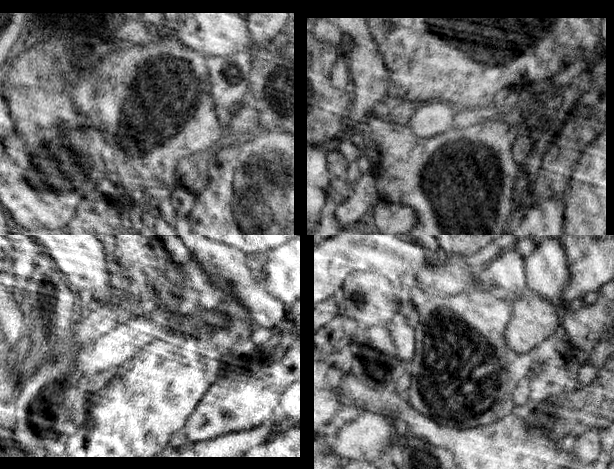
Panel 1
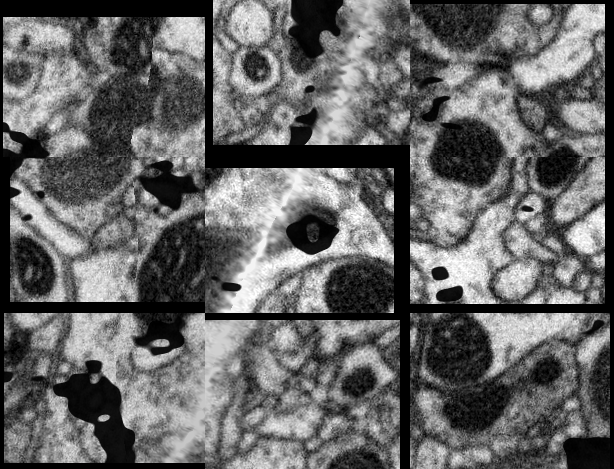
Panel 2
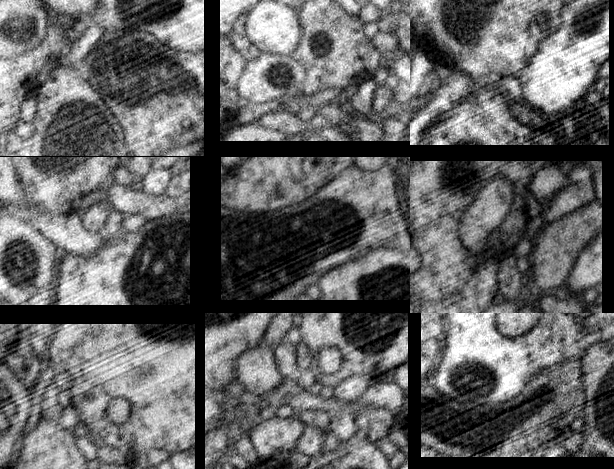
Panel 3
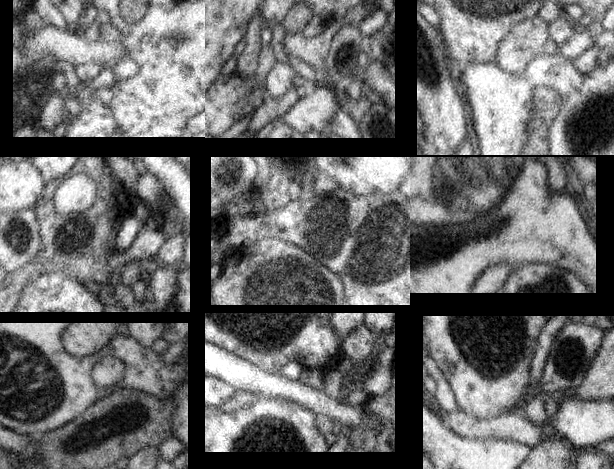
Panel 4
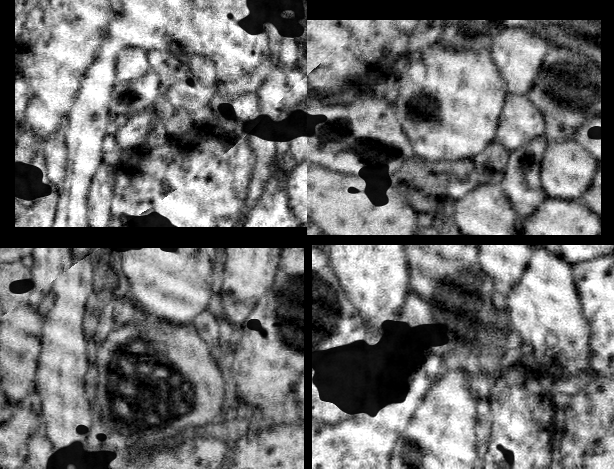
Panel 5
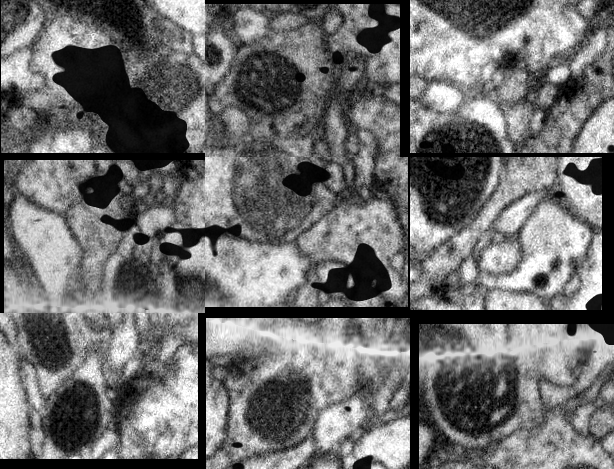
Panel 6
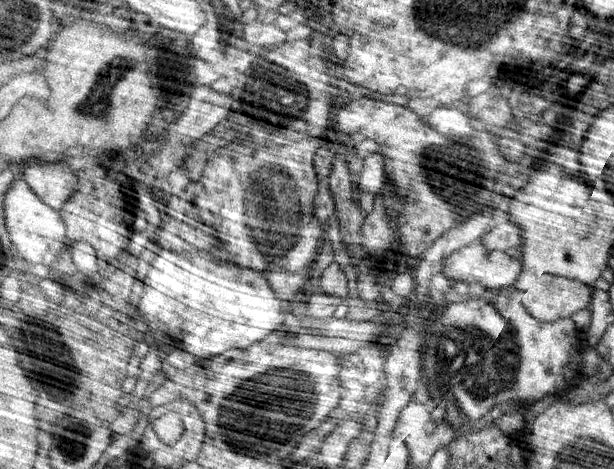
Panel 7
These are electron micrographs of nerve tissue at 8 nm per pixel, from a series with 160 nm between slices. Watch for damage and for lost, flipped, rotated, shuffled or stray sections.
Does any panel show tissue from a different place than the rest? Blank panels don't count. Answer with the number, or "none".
5

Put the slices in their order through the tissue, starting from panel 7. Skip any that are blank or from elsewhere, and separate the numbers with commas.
7, 6, 1, 4, 2, 3

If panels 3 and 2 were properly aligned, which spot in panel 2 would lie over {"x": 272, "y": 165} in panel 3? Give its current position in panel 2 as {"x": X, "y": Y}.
{"x": 234, "y": 180}

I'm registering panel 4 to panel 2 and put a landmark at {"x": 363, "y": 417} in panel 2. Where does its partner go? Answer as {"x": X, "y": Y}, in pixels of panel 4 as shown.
{"x": 347, "y": 114}

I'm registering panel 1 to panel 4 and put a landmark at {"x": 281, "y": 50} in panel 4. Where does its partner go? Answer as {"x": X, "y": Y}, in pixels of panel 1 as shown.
{"x": 293, "y": 360}

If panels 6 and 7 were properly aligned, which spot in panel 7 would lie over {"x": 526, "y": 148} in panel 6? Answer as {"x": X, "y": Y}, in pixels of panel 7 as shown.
{"x": 527, "y": 164}

